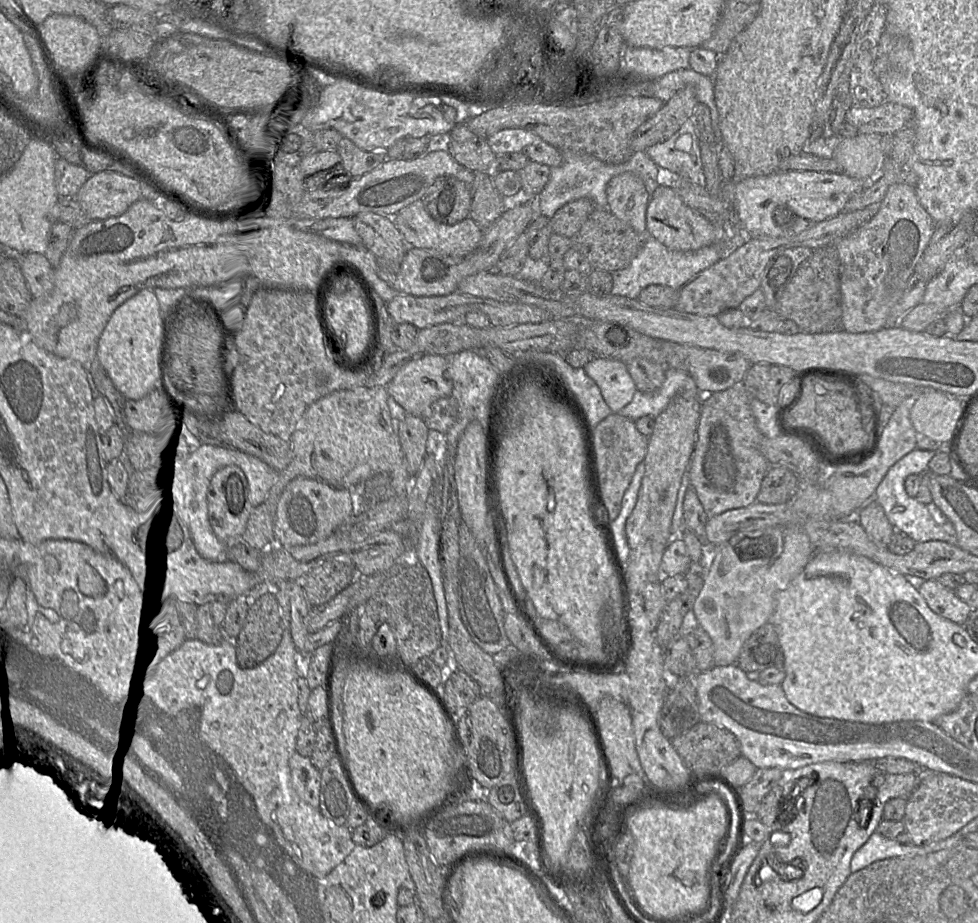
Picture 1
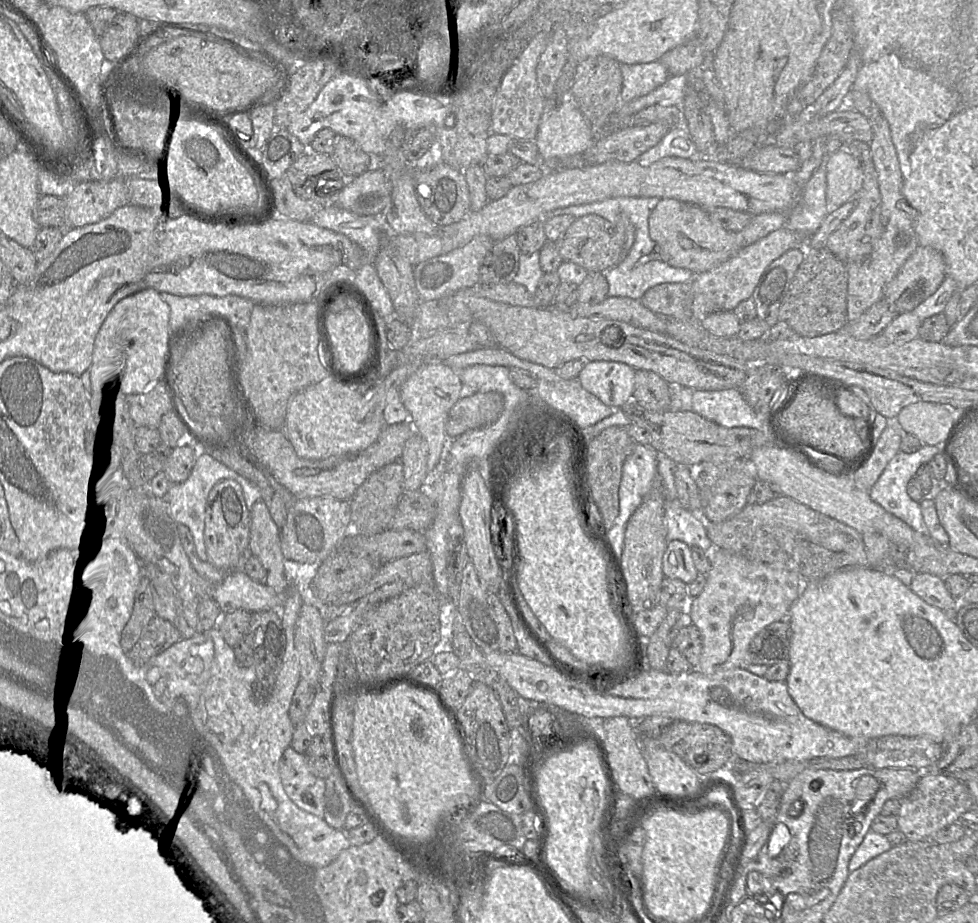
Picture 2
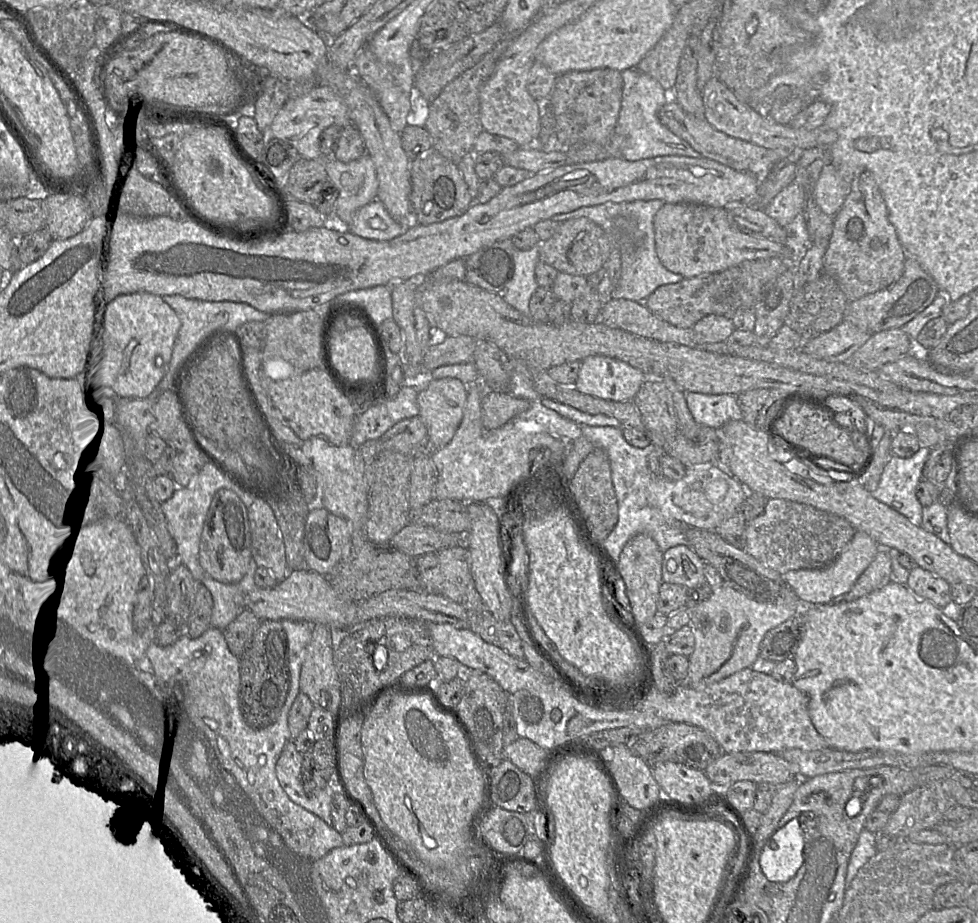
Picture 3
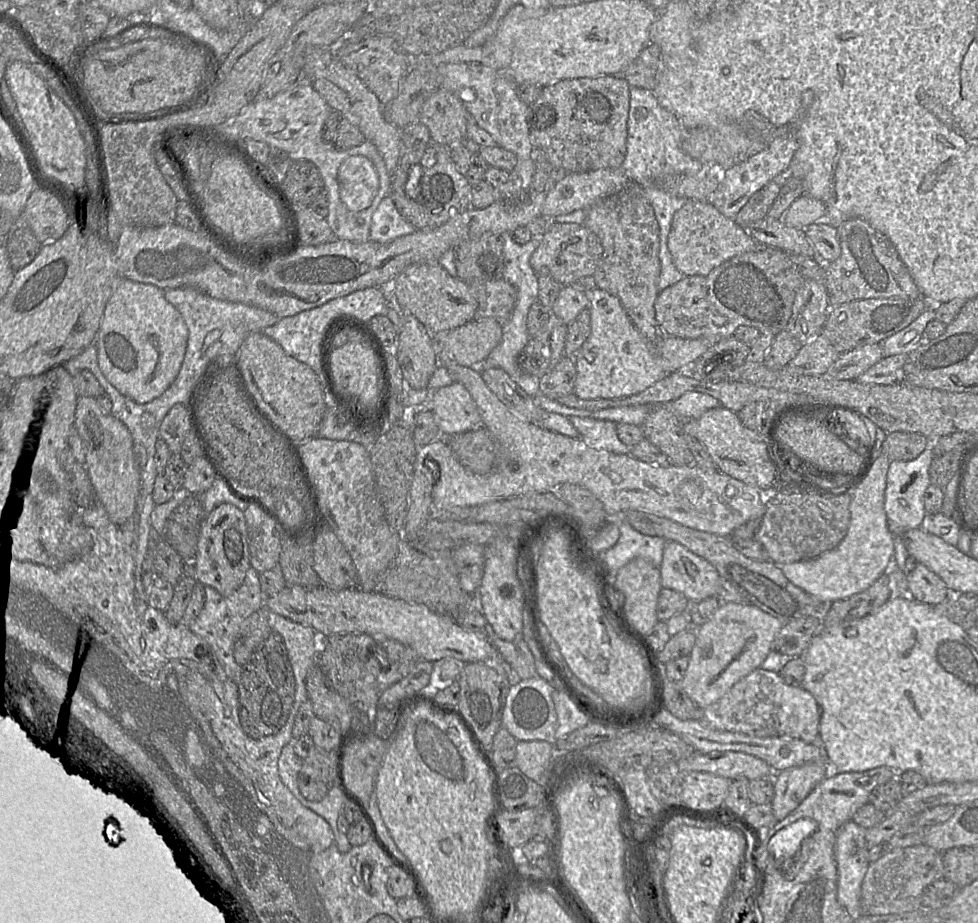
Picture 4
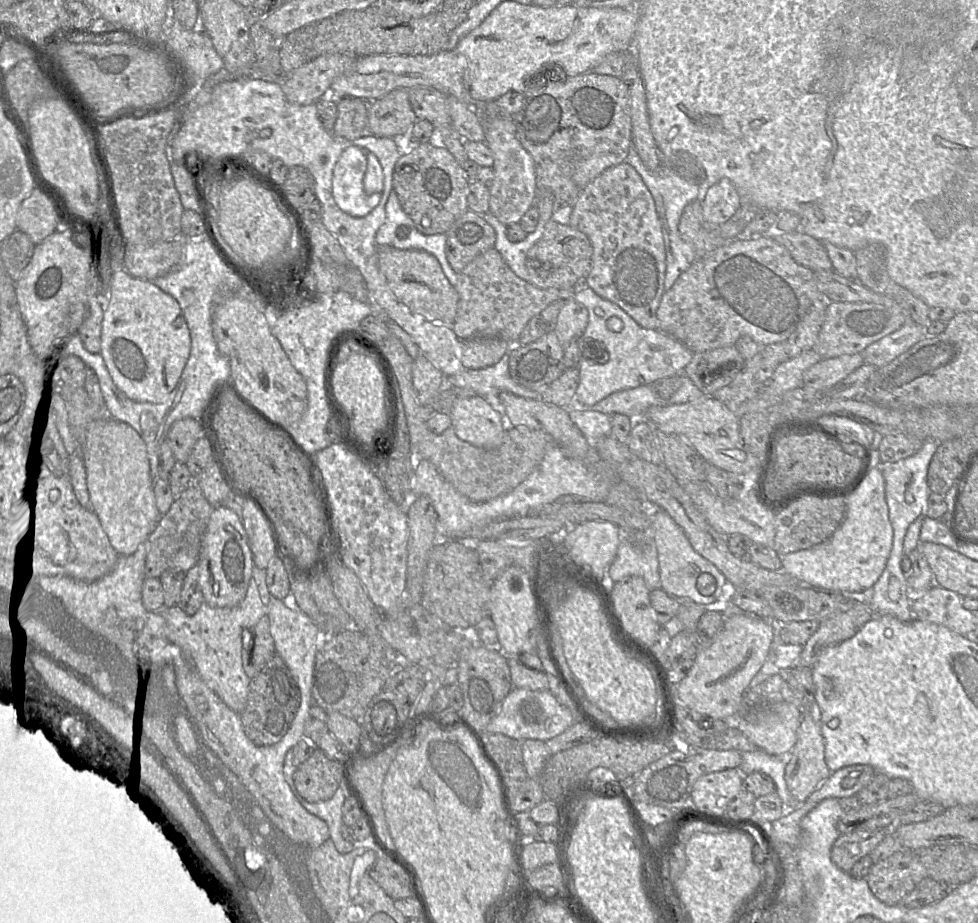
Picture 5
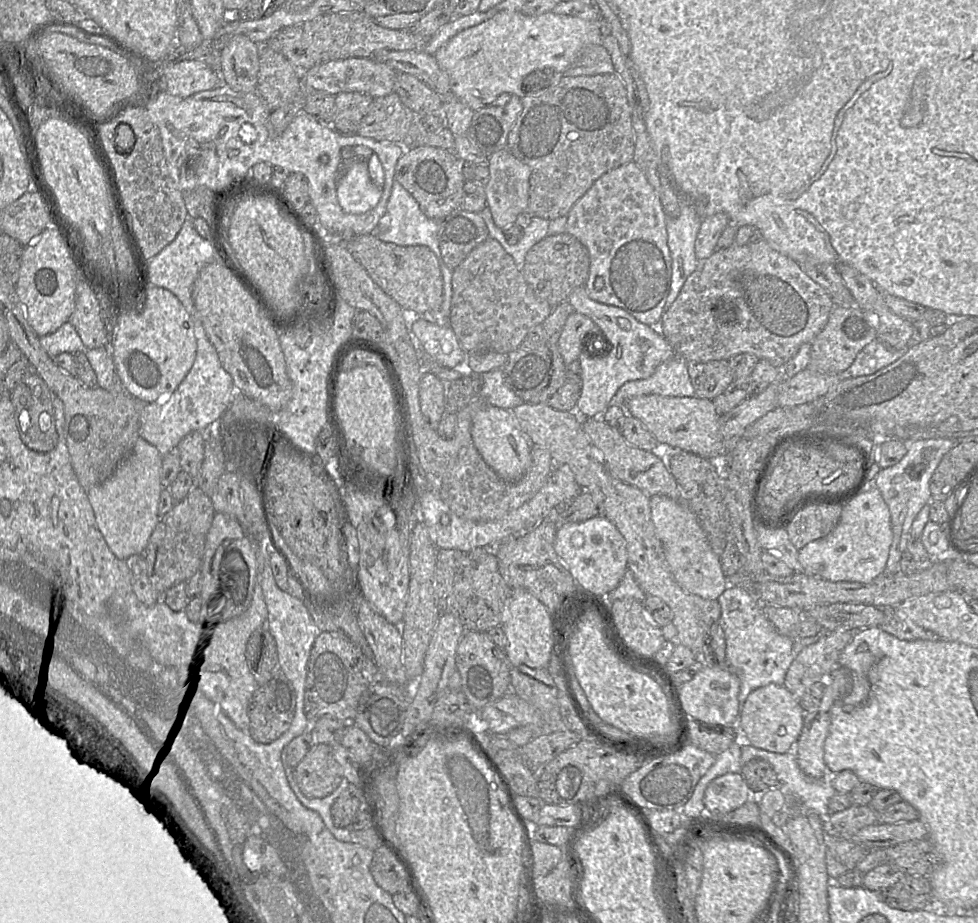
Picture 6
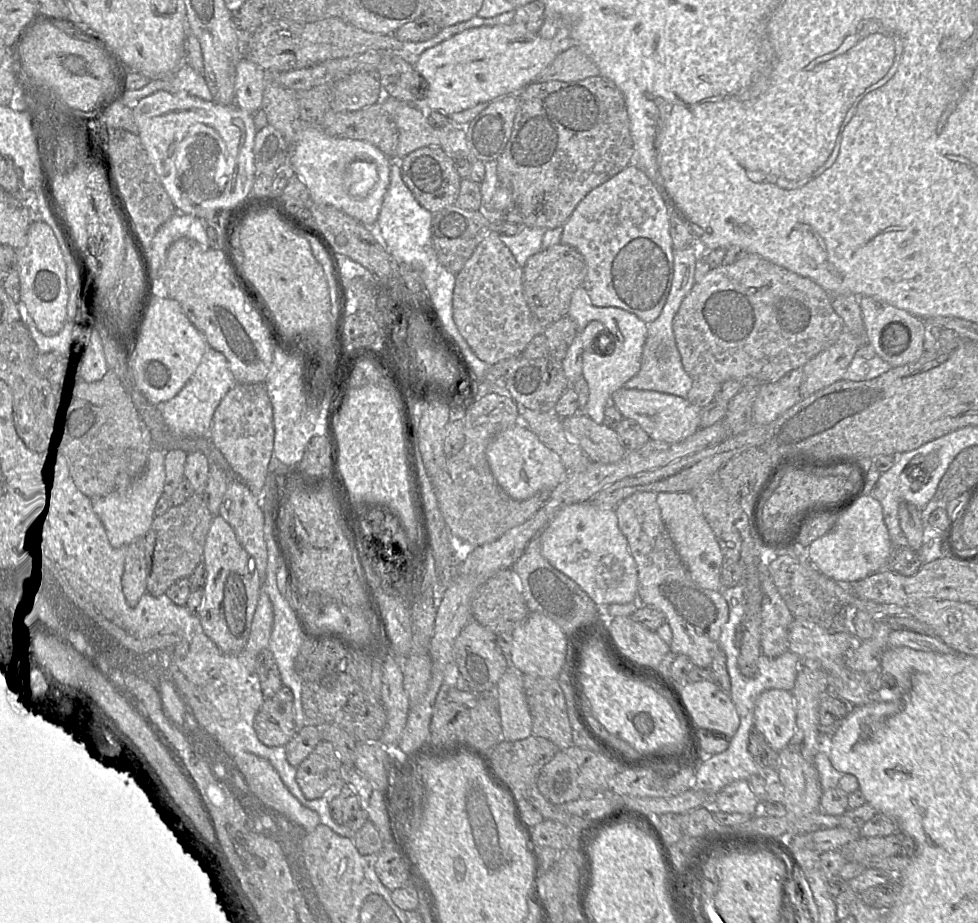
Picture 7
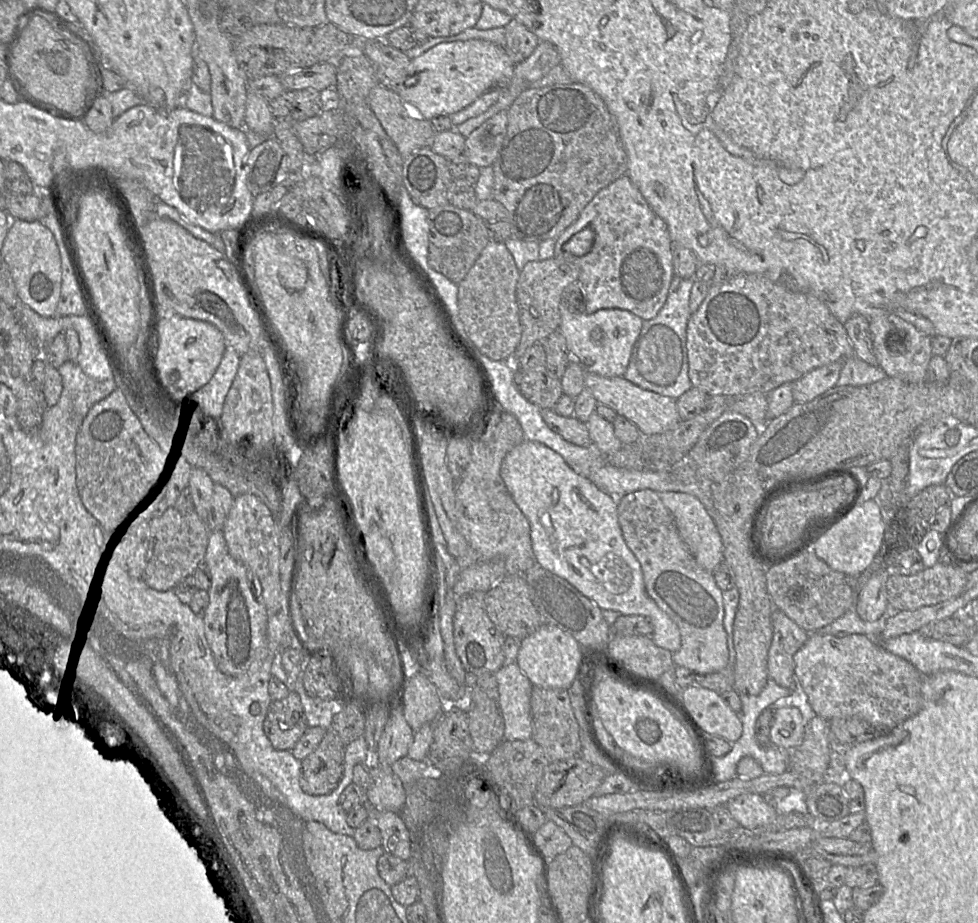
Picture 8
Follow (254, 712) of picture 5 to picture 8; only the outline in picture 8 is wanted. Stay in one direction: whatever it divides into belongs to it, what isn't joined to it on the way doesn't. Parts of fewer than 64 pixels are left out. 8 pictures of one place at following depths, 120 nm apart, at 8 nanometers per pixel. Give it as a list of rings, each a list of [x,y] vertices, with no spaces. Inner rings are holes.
[[[290,691],[281,700],[271,701],[263,730],[277,750],[292,750],[308,725],[299,695]]]

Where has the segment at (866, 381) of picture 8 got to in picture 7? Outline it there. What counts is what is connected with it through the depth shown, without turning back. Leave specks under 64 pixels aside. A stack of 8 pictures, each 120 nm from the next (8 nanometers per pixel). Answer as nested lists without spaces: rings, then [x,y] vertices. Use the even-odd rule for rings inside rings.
[[[863,340],[863,344],[856,351],[850,365],[843,375],[843,379],[850,381],[865,381],[876,378],[892,367],[883,360],[873,347]]]

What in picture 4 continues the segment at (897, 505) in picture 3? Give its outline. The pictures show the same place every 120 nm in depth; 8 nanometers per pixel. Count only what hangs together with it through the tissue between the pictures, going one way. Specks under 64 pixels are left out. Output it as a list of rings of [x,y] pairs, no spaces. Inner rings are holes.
[[[932,442],[914,460],[890,462],[886,488],[884,493],[884,509],[887,516],[887,525],[890,532],[896,536],[910,529],[919,528],[926,514],[923,496],[930,485],[929,467],[934,458]]]

